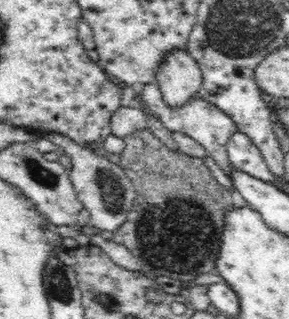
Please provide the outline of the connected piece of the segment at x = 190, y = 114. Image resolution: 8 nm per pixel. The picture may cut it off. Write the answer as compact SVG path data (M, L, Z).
M156 82L143 85L139 91L141 92L141 99L143 99L145 107L147 107L147 111L150 111L152 116L156 116L162 122L165 130L169 130L172 133L179 132L186 134L196 140L200 145L204 146L210 157L215 159L220 169L223 169L228 174L231 161L228 157L226 143L228 143L233 133L237 132L237 127L229 115L223 114L223 111L219 110L213 103L198 97L189 99L180 109L171 109L163 101L160 86Z

